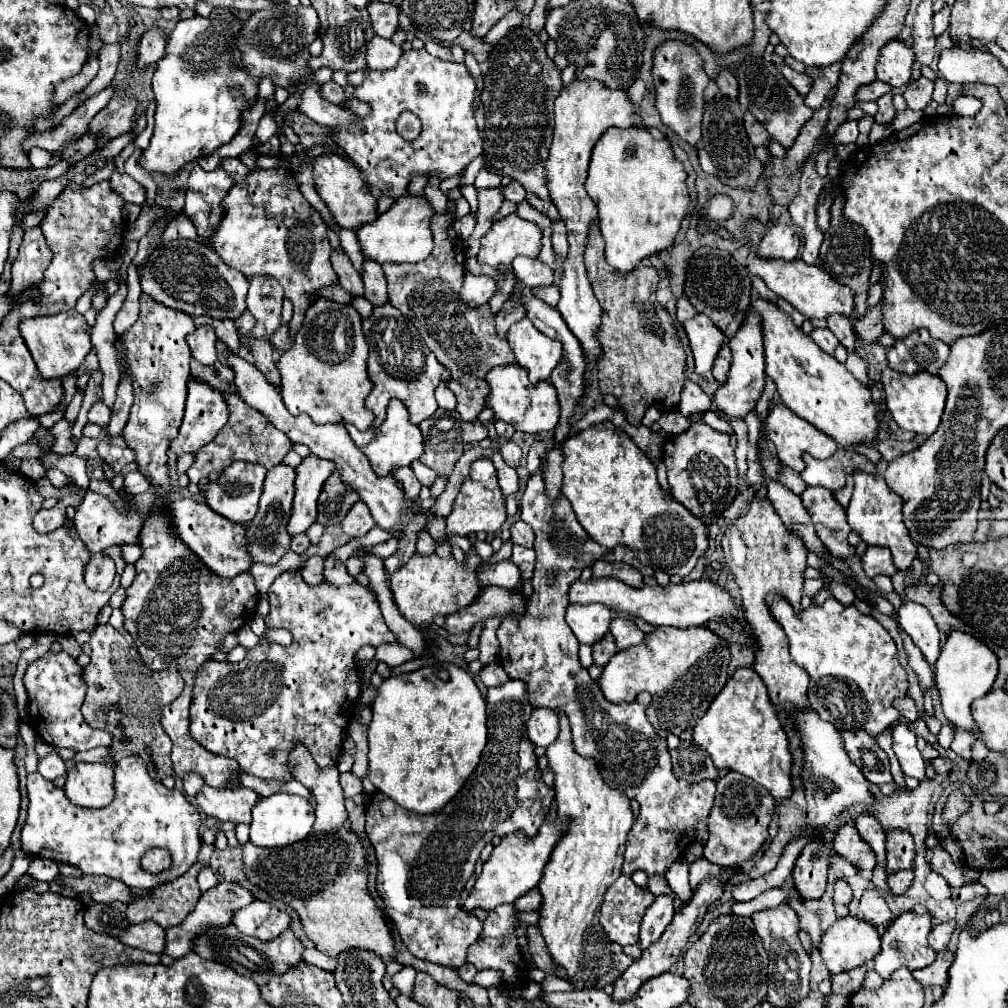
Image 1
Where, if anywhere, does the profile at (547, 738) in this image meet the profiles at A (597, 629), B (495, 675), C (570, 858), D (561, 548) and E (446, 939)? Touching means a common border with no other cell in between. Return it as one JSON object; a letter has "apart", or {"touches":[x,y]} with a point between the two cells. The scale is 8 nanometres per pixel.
{"A":"apart","B":"apart","C":{"touches":[558,729]},"D":{"touches":[545,707]},"E":{"touches":[527,731]}}

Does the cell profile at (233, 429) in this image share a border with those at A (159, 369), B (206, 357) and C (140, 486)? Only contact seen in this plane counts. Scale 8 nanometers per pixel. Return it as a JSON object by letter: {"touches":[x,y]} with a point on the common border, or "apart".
{"A":"apart","B":"apart","C":"apart"}

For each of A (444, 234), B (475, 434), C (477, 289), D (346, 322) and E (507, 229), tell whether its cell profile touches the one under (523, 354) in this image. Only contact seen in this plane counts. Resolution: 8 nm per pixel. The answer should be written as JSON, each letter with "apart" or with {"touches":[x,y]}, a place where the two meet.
{"A":{"touches":[511,350]},"B":"apart","C":"apart","D":"apart","E":"apart"}

